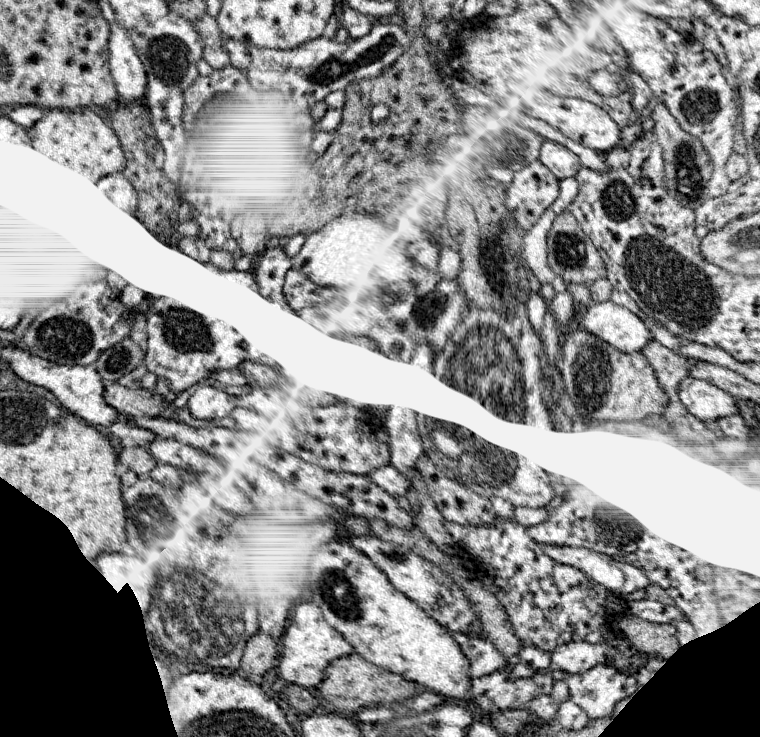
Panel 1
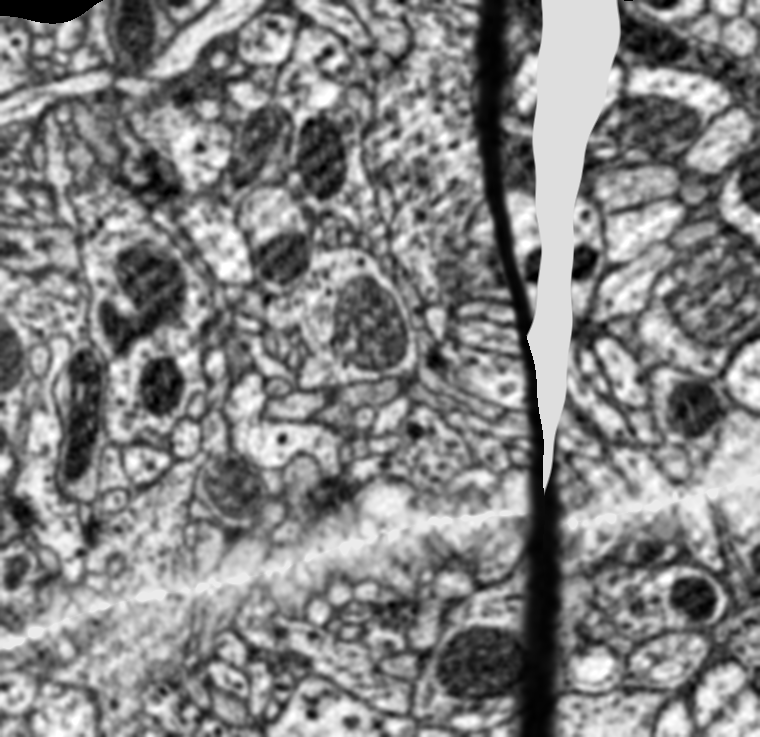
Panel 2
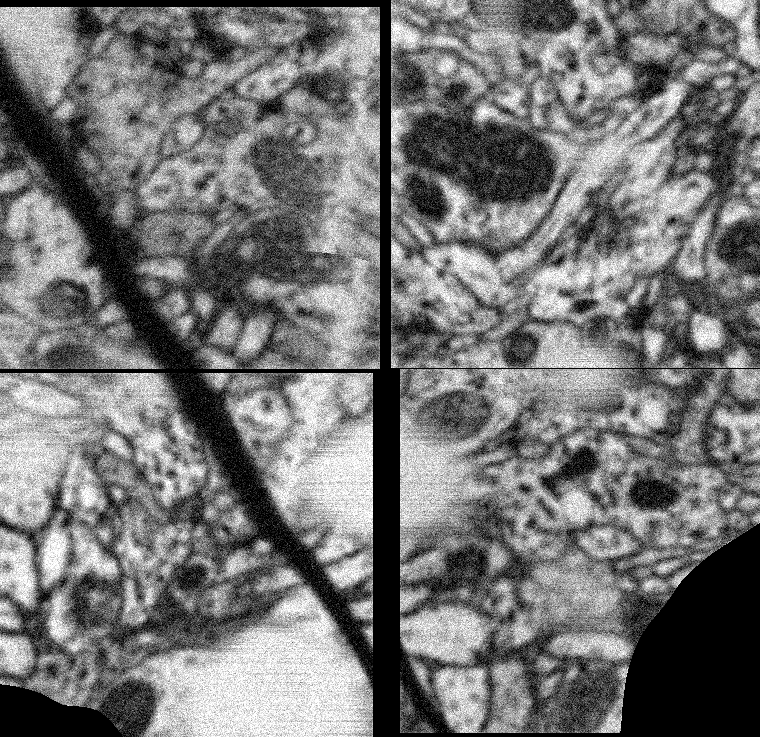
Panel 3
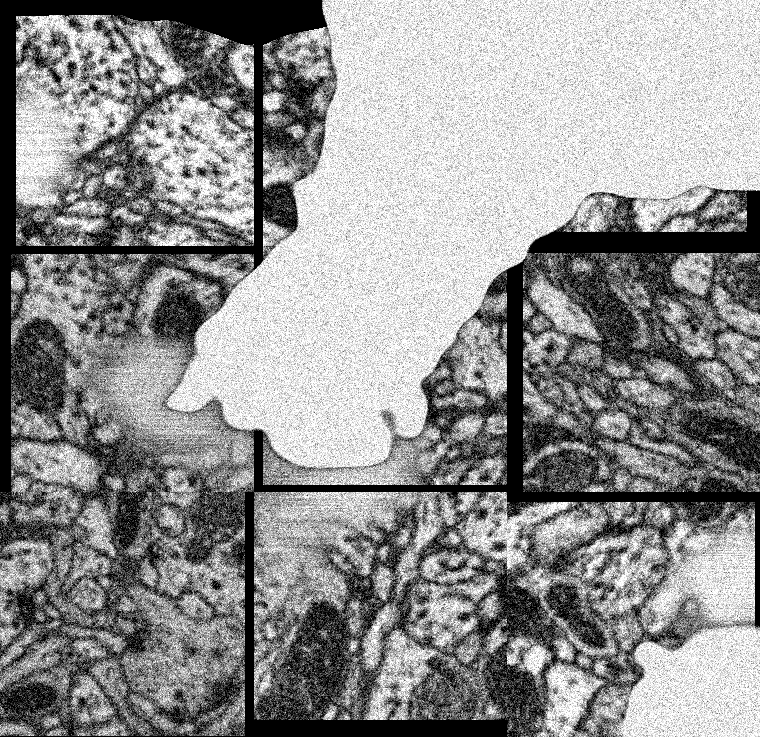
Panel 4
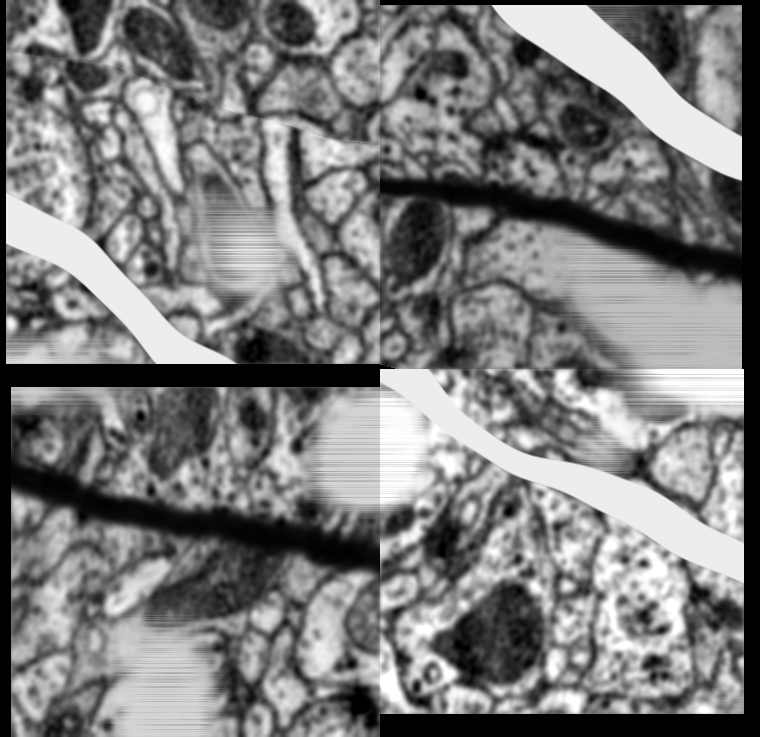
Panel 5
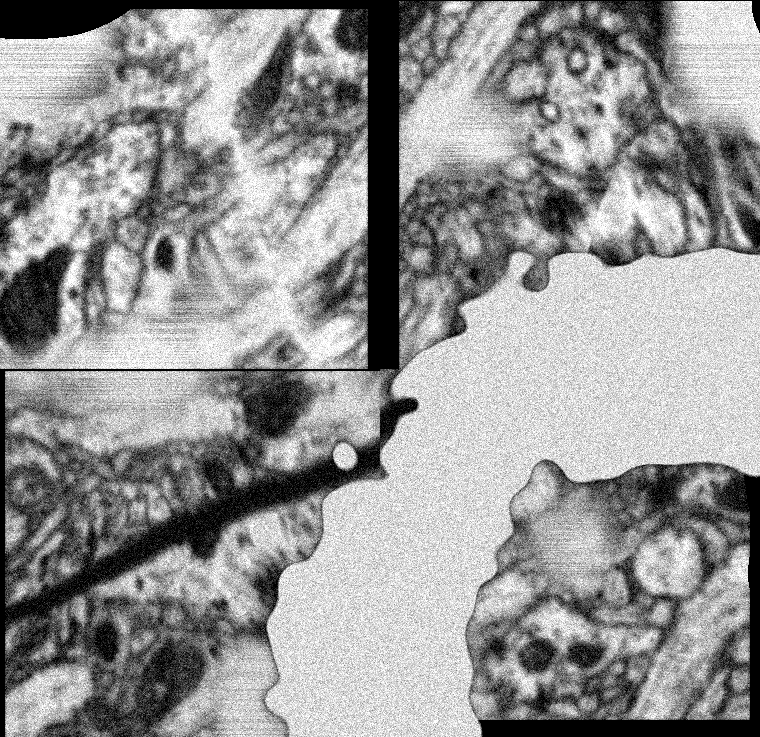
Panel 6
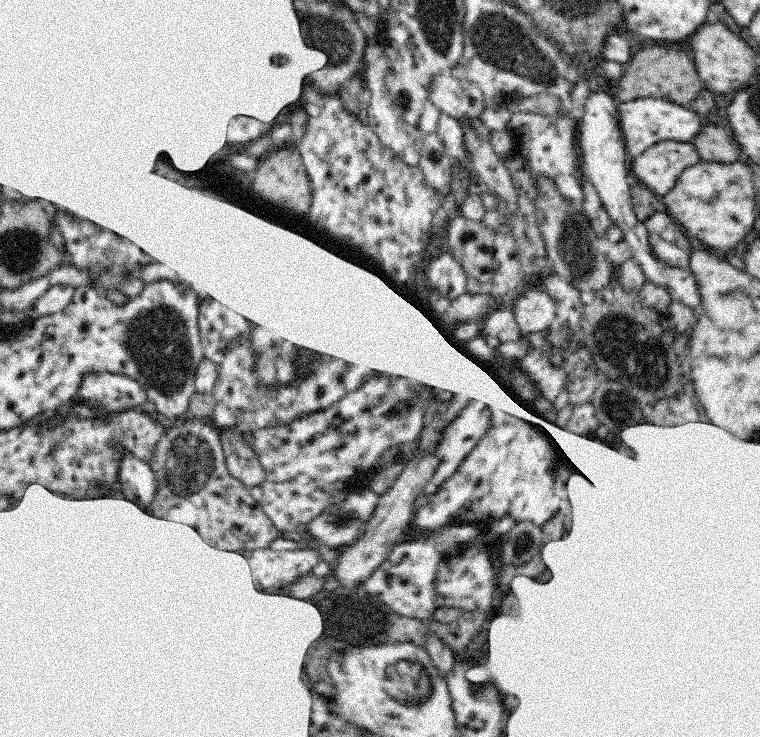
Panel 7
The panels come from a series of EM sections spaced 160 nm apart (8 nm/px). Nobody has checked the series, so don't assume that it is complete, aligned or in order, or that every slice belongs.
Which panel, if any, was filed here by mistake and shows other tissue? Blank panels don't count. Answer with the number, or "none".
6

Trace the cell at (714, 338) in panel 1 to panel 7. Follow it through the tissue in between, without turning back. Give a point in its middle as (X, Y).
(6, 379)

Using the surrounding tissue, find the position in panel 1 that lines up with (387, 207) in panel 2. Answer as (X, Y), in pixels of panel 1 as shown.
(539, 543)

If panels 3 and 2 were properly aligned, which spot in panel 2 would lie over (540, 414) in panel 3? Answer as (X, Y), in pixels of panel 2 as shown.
(352, 230)

